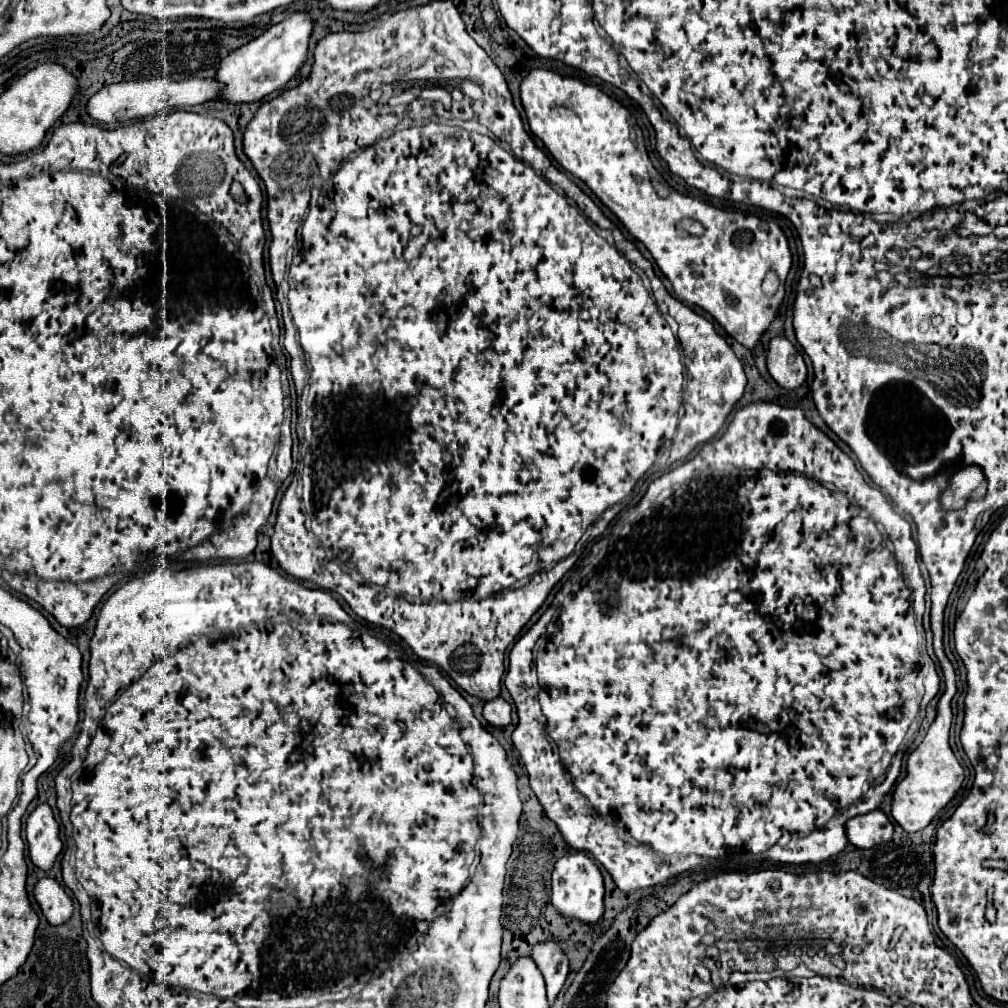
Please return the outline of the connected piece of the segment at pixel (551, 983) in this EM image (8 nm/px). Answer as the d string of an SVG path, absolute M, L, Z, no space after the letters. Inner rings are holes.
M546 940L538 942L532 948L532 958L538 964L544 980L546 980L546 990L548 990L548 1002L552 1004L562 990L566 976L568 976L568 958L564 950L560 948L558 942Z

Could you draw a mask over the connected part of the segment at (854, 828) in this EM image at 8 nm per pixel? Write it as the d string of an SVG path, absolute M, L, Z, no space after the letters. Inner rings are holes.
M872 810L864 816L856 816L846 824L848 842L856 848L872 848L892 838L892 822L882 810Z

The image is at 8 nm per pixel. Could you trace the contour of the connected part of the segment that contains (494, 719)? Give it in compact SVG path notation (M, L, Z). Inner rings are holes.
M500 696L488 700L484 704L484 718L496 728L504 728L506 724L510 724L510 704Z

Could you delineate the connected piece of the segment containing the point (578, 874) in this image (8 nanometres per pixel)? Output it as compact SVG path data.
M584 852L562 856L552 872L552 904L562 916L580 918L582 922L596 922L604 914L604 882L600 868Z

